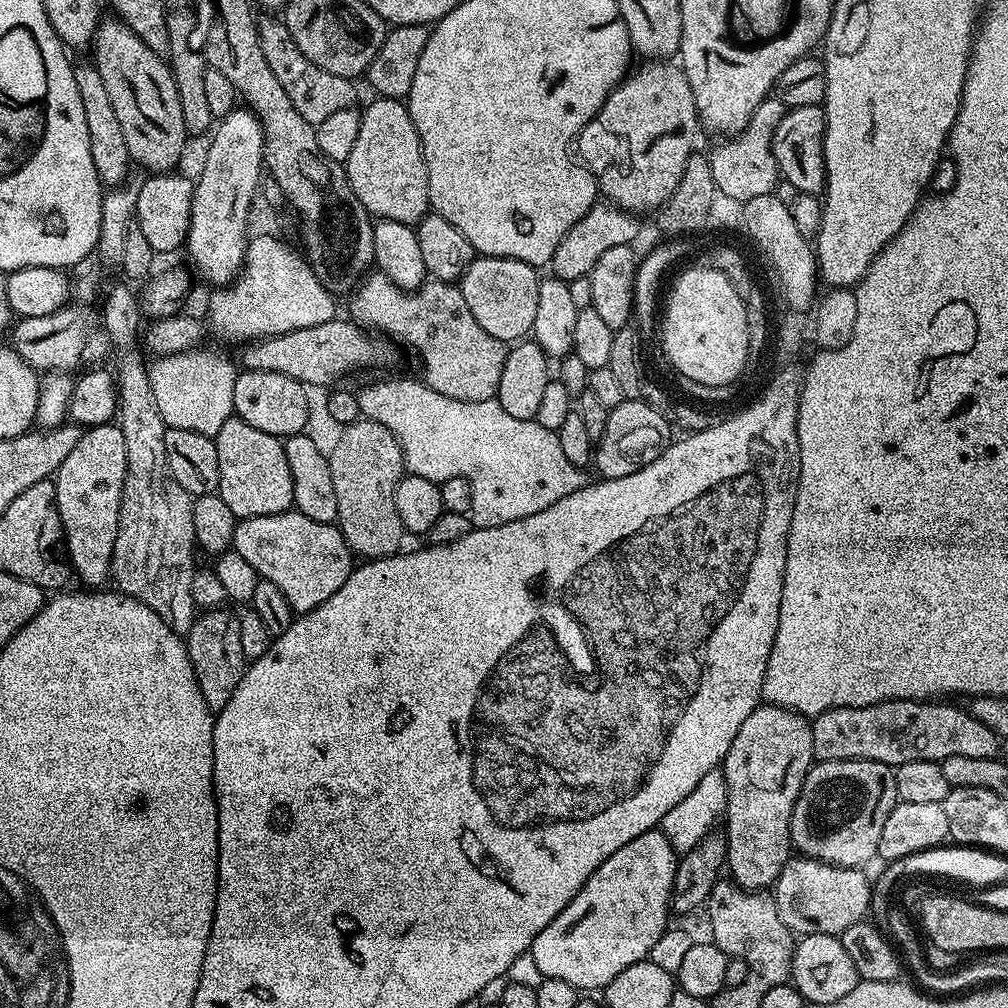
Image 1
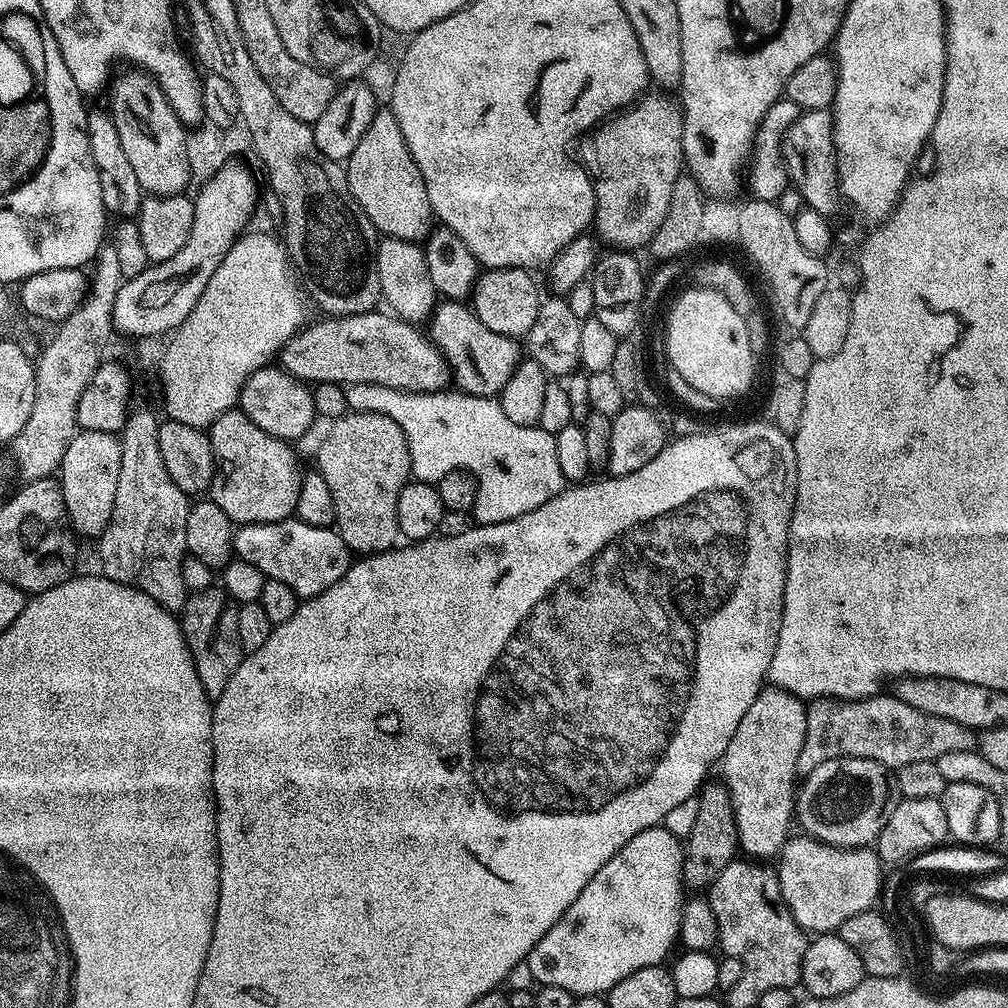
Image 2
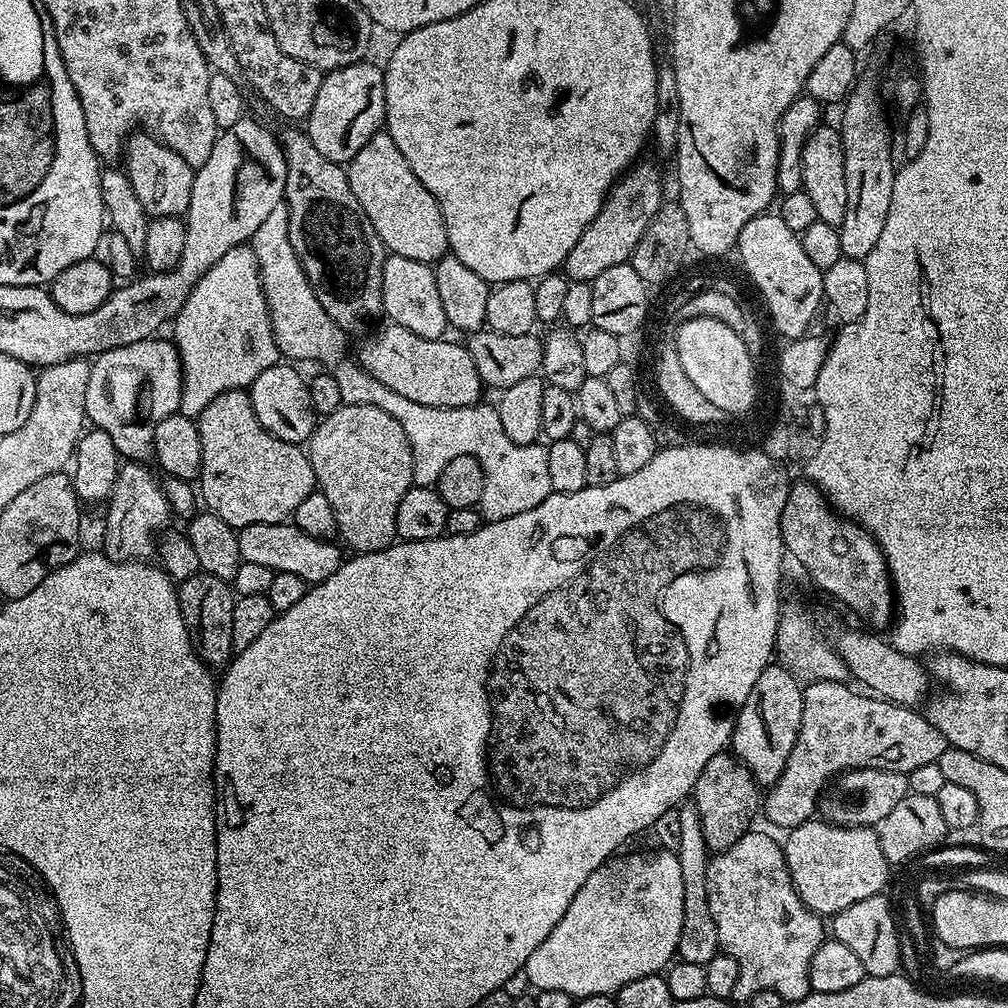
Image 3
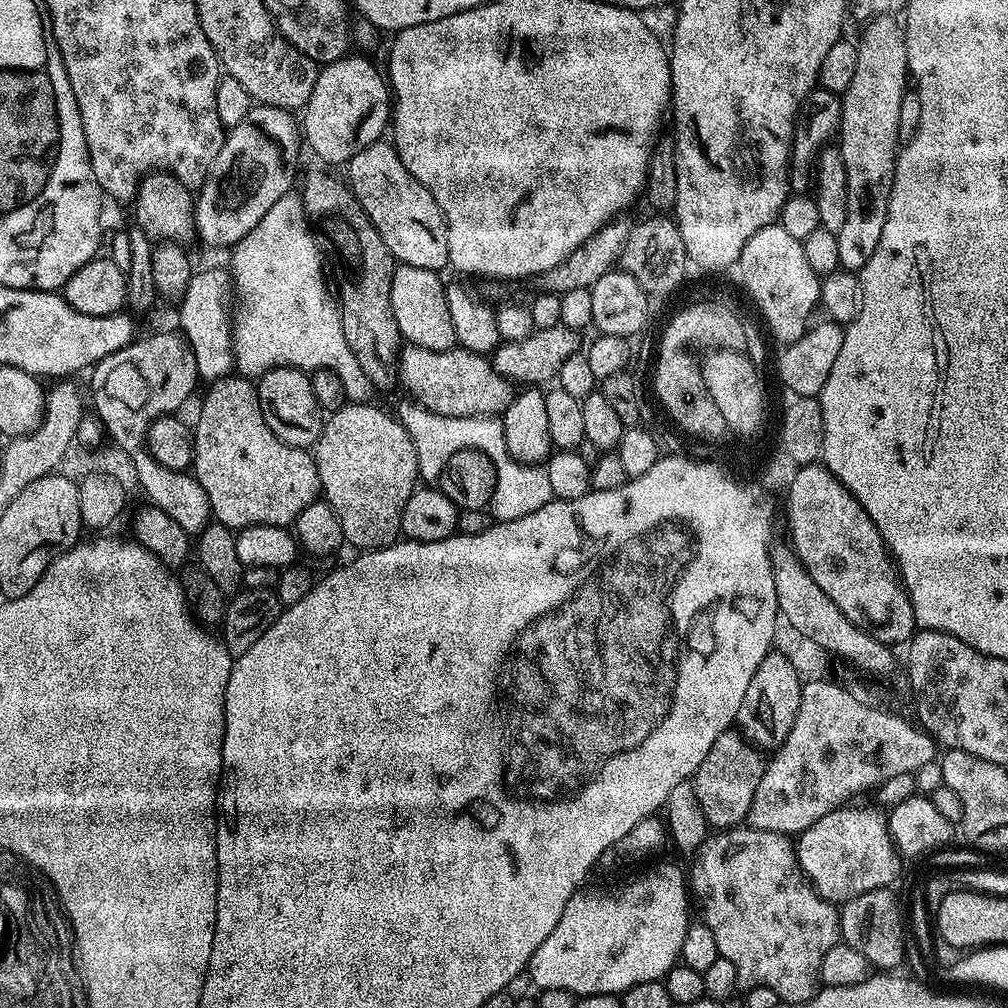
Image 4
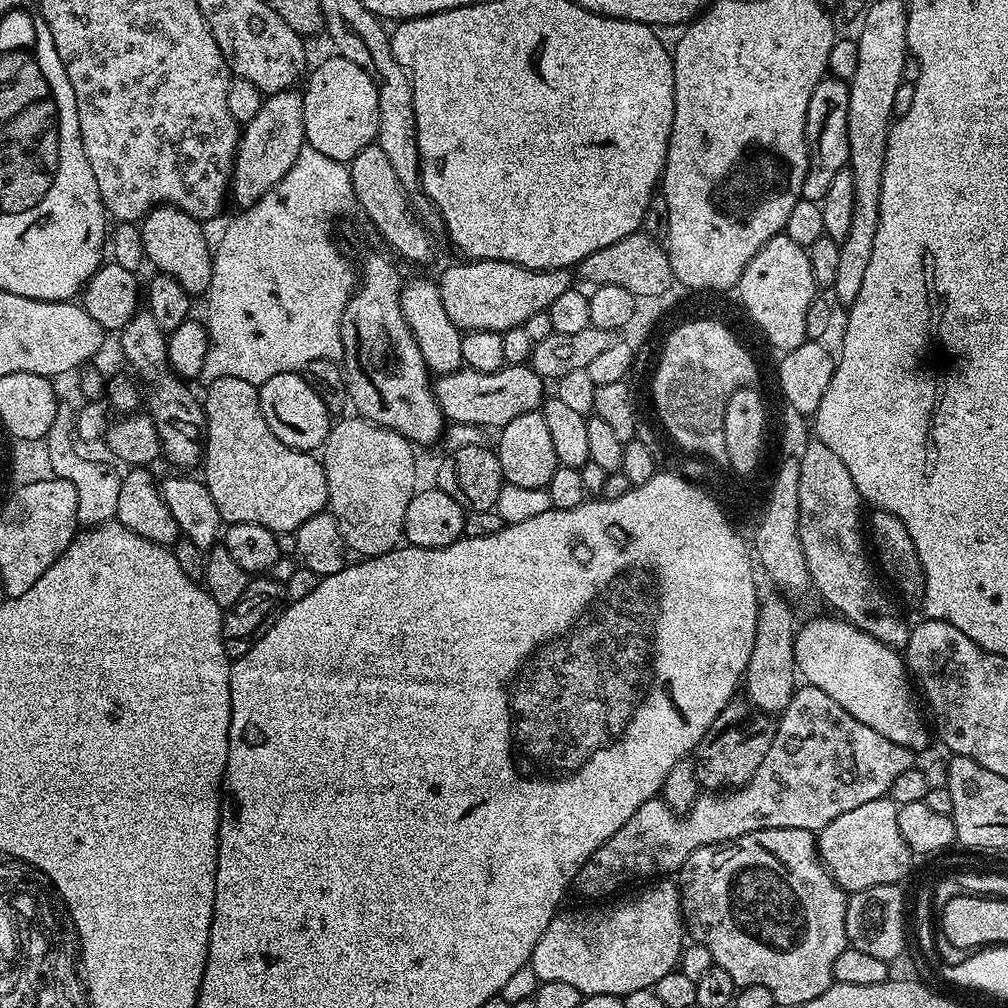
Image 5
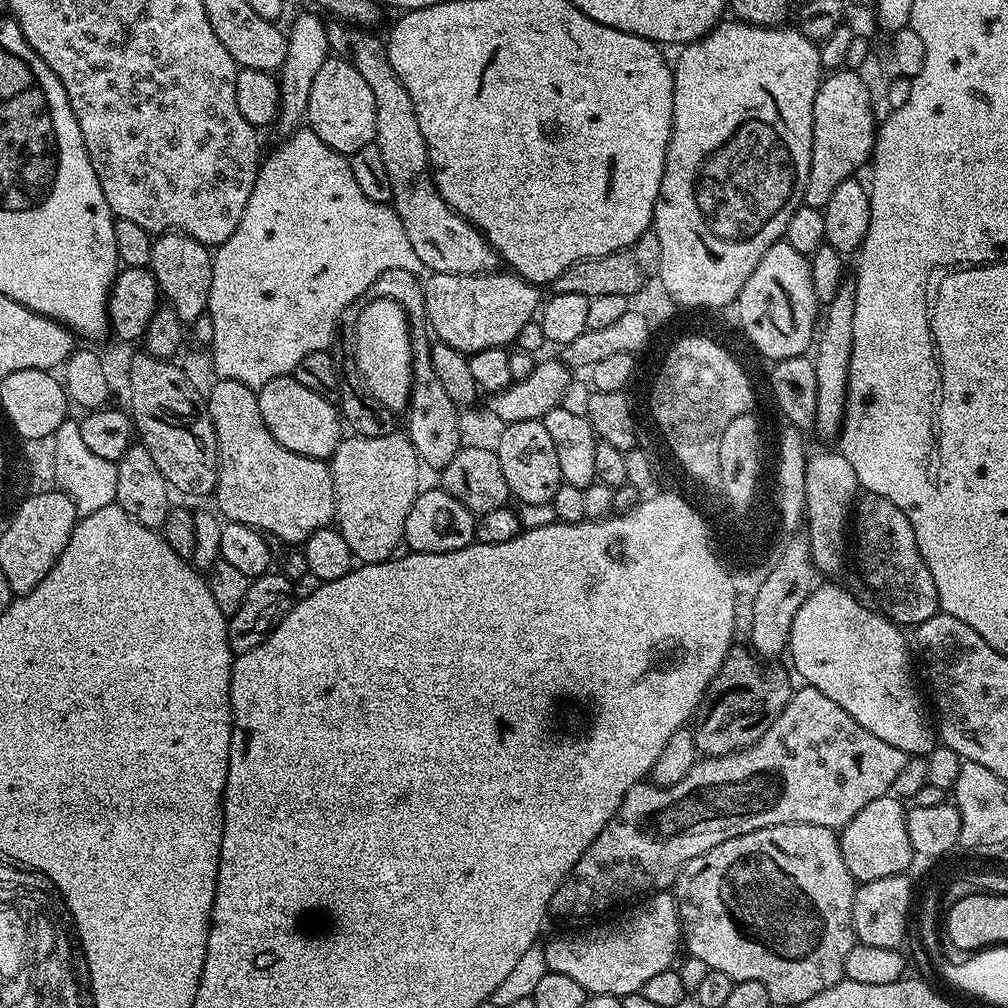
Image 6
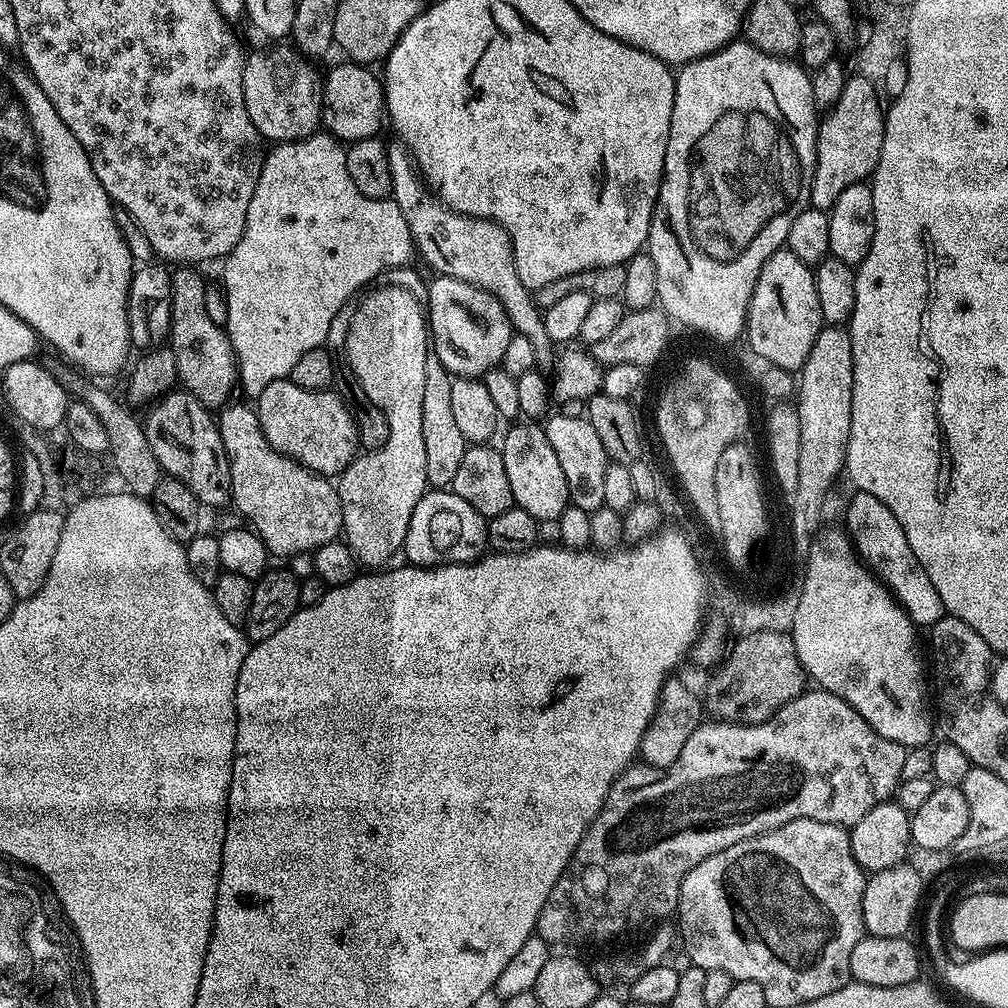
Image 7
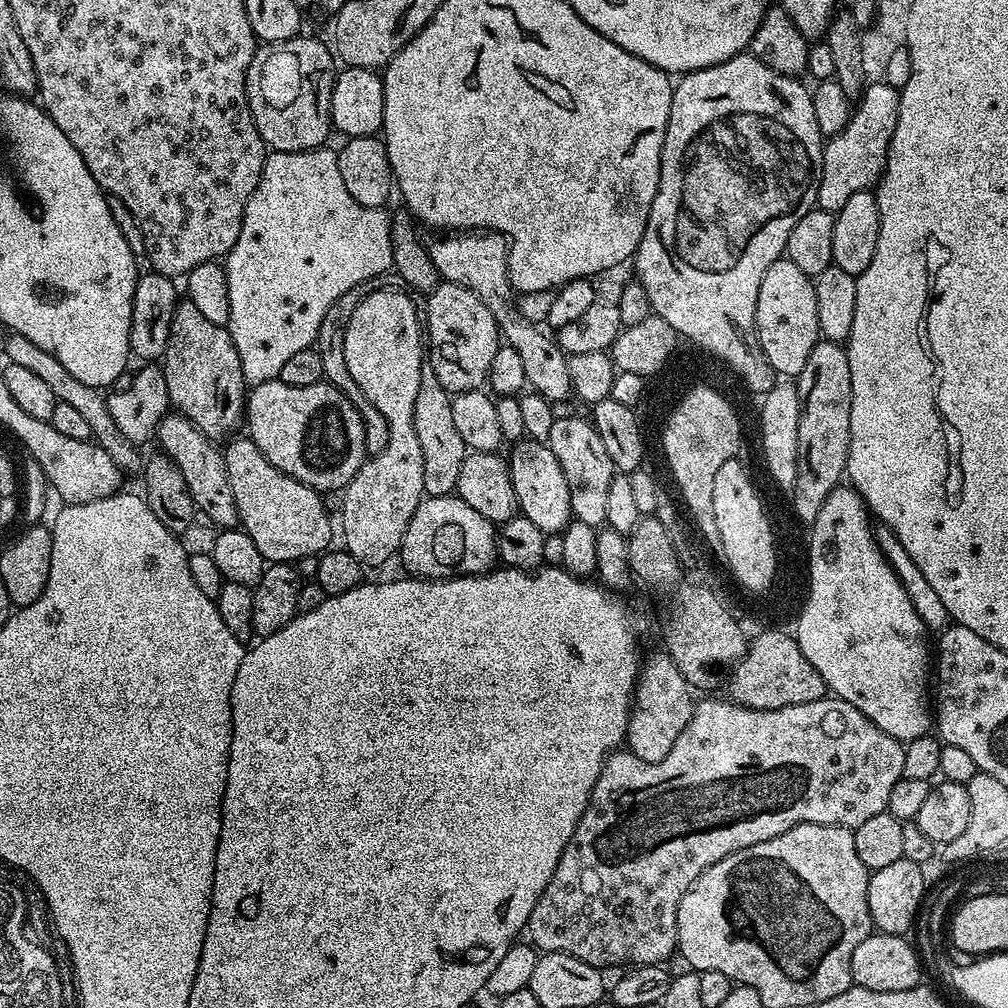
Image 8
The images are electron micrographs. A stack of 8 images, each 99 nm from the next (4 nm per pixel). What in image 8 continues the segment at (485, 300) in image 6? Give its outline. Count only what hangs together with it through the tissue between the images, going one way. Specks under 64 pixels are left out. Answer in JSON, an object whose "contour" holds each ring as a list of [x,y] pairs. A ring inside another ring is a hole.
{"contour":[[[441,282],[427,293],[426,360],[438,374],[438,382],[449,392],[469,392],[480,388],[488,379],[490,362],[500,349],[502,337],[494,315],[470,290],[457,284]]]}

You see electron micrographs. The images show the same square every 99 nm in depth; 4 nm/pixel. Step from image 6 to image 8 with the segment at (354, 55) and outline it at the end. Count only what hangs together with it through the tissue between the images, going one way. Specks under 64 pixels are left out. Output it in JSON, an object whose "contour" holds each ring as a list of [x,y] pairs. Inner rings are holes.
{"contour":[[[460,230],[455,234],[441,236],[444,236],[441,240],[431,241],[428,244],[430,262],[434,262],[434,270],[438,270],[441,281],[462,286],[466,290],[470,290],[470,294],[482,298],[483,304],[494,315],[495,322],[500,327],[501,337],[510,347],[518,350],[518,354],[521,355],[522,363],[526,369],[526,378],[528,379],[527,387],[531,391],[537,392],[542,398],[553,402],[571,401],[574,393],[570,378],[570,366],[568,365],[569,357],[553,337],[551,340],[547,336],[549,333],[543,327],[527,321],[517,308],[516,292],[508,278],[508,253],[510,248],[507,239],[501,233],[491,230]]]}

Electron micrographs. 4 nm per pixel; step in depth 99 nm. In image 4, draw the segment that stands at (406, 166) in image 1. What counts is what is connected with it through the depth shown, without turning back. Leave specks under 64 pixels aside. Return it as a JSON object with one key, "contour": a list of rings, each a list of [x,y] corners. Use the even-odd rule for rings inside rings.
{"contour":[[[384,138],[374,141],[348,160],[346,171],[348,187],[354,198],[358,198],[362,210],[366,210],[370,222],[374,222],[374,230],[378,230],[382,242],[386,242],[393,260],[438,273],[449,267],[446,218],[438,202],[434,202],[434,194],[430,194],[430,190],[426,190],[426,186],[422,186],[406,166],[402,166],[395,144]]]}

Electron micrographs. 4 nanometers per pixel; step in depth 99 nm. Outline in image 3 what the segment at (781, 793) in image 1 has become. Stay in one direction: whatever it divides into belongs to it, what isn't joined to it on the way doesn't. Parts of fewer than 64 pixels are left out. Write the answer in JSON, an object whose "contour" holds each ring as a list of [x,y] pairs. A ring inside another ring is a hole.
{"contour":[[[776,662],[758,674],[754,690],[746,694],[746,702],[736,713],[736,723],[732,726],[730,751],[748,767],[757,784],[770,786],[782,774],[786,758],[790,758],[790,750],[794,750],[794,742],[798,742],[803,705],[804,689],[801,681]]]}

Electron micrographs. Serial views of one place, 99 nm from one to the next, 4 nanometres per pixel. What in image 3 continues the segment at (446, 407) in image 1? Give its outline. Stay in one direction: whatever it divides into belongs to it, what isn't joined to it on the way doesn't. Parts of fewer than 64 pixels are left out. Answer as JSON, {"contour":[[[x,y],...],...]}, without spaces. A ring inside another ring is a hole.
{"contour":[[[282,202],[270,210],[266,222],[262,222],[252,236],[250,247],[256,256],[262,290],[272,319],[272,333],[276,336],[281,357],[292,362],[317,360],[320,366],[336,364],[334,375],[338,390],[342,390],[342,404],[378,406],[378,410],[386,410],[386,414],[390,414],[390,418],[406,430],[412,451],[412,483],[415,487],[433,487],[442,474],[442,466],[446,466],[450,458],[473,456],[484,467],[486,486],[478,507],[485,521],[522,514],[522,510],[534,510],[538,502],[552,495],[549,463],[546,462],[547,447],[540,442],[512,442],[506,436],[506,430],[502,430],[502,422],[491,403],[481,402],[461,408],[422,406],[422,402],[410,402],[410,398],[394,394],[390,386],[382,386],[382,382],[360,367],[355,359],[344,360],[346,333],[334,323],[330,314],[326,314],[322,302],[318,302],[316,291],[306,278],[294,246],[290,244],[287,204]]]}

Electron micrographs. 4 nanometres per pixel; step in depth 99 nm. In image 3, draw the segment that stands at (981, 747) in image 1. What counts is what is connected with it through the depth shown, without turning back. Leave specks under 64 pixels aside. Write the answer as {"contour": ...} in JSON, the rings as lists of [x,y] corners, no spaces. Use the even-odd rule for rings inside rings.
{"contour":[[[813,680],[803,685],[804,705],[798,742],[794,742],[794,750],[790,750],[790,758],[786,758],[782,774],[770,785],[762,800],[763,815],[768,815],[769,822],[777,824],[781,830],[797,828],[802,822],[813,819],[817,815],[820,797],[826,785],[842,772],[852,768],[873,768],[907,774],[918,766],[926,766],[926,762],[936,762],[950,747],[946,738],[934,730],[923,711],[903,704],[891,704],[889,700],[865,694],[855,687],[847,688],[846,685],[838,680]]]}

